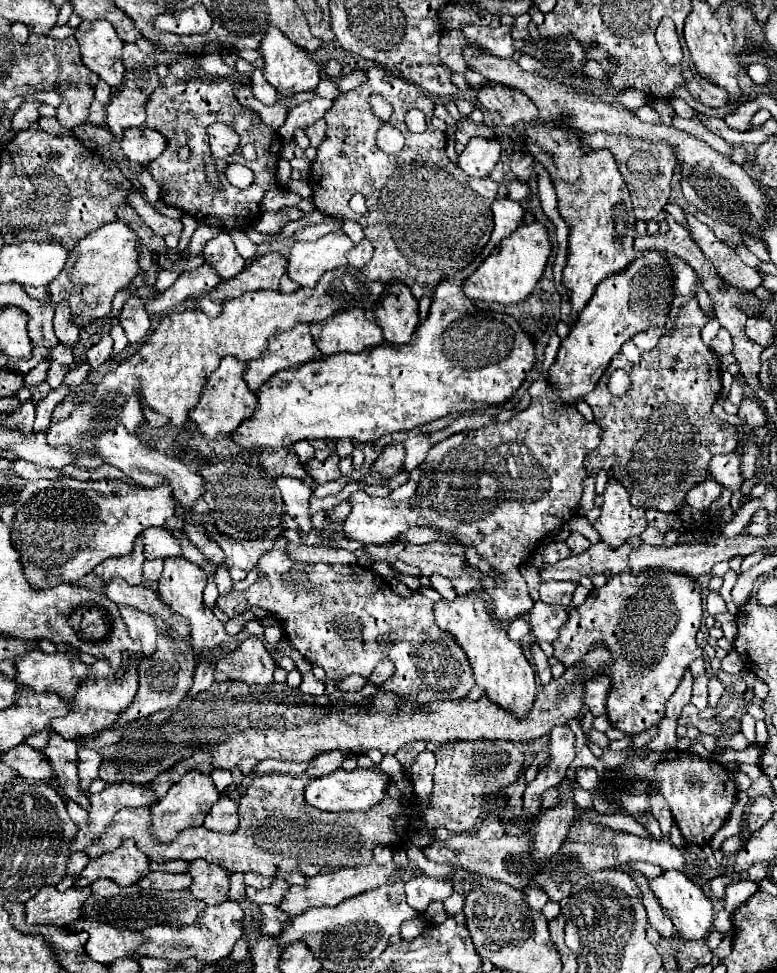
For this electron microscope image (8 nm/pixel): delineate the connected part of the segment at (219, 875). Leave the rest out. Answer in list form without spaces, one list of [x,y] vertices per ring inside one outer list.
[[[198,859],[188,865],[186,873],[192,877],[188,891],[196,895],[196,899],[202,899],[206,905],[220,905],[228,901],[230,873],[224,871],[224,867]]]

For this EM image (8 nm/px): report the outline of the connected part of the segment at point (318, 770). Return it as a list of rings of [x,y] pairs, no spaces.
[[[328,751],[328,753],[320,753],[316,759],[310,761],[310,767],[308,767],[308,773],[310,777],[324,777],[324,775],[330,775],[332,771],[340,769],[342,761],[348,759],[350,755],[344,753],[344,751]]]

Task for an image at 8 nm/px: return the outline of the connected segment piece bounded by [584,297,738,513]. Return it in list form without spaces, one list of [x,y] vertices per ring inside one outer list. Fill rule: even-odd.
[[[692,297],[682,305],[672,331],[668,331],[654,349],[642,353],[638,363],[630,363],[622,353],[616,355],[596,389],[584,397],[584,401],[594,407],[596,421],[602,427],[600,445],[586,455],[584,469],[588,475],[596,475],[600,469],[606,473],[612,471],[612,477],[626,487],[632,499],[630,503],[636,507],[664,513],[674,511],[686,493],[708,477],[710,459],[718,453],[730,453],[738,445],[734,427],[724,425],[724,421],[712,415],[712,405],[722,391],[722,381],[716,353],[700,339],[700,329],[710,319],[712,315],[704,313],[698,299]],[[616,369],[630,375],[630,389],[622,397],[612,397],[606,383]]]

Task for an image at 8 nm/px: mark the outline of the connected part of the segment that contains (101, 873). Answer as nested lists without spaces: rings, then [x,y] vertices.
[[[124,839],[118,849],[104,853],[92,859],[84,871],[74,881],[76,887],[88,887],[96,879],[104,877],[118,885],[134,885],[138,879],[150,873],[150,859],[132,843],[132,839]]]

